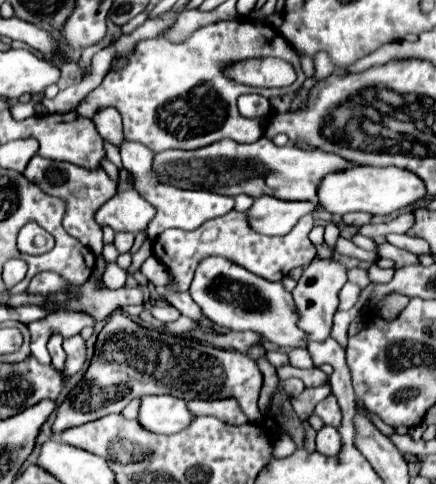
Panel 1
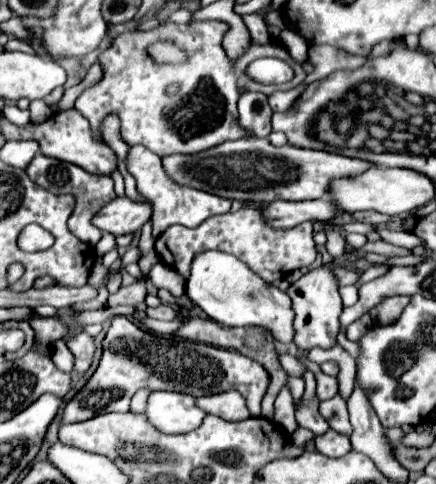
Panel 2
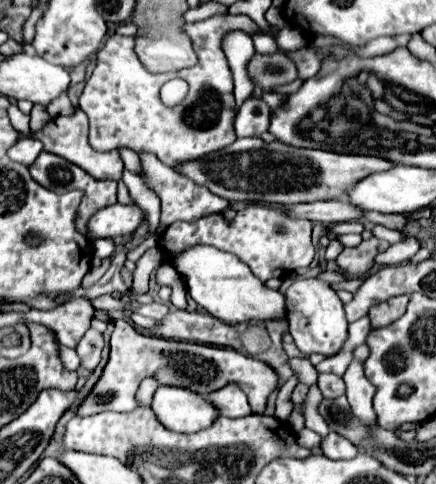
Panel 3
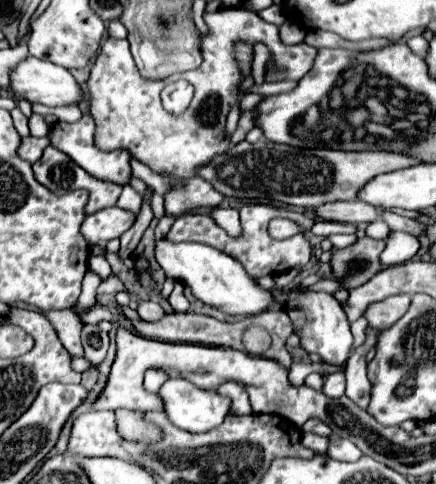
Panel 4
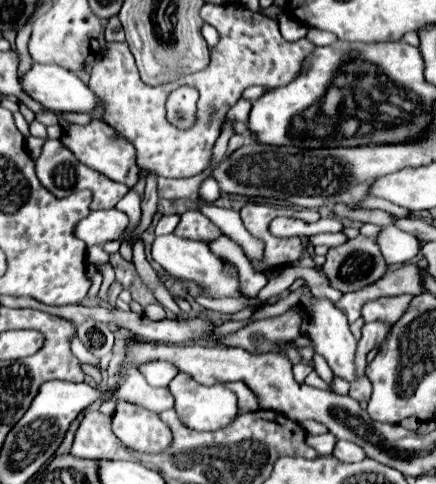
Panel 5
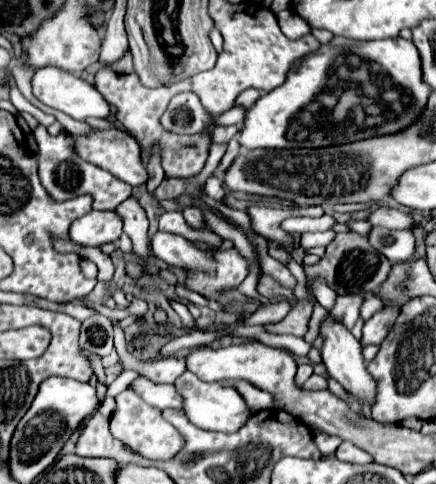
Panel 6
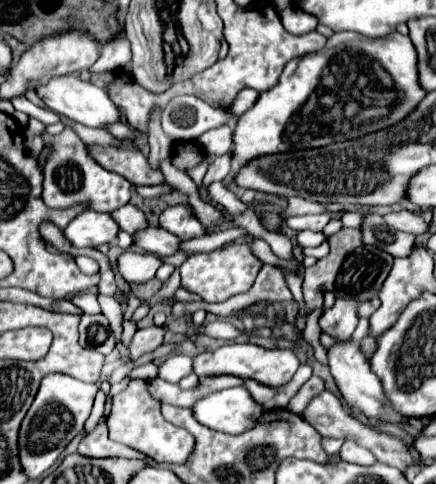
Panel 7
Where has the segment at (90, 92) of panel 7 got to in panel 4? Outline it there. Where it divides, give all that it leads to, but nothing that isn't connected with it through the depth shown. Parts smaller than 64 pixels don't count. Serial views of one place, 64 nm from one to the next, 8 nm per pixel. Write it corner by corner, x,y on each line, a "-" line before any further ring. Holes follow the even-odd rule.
28,56
10,70
10,88
30,102
44,106
62,106
82,100
80,86
74,76
52,62

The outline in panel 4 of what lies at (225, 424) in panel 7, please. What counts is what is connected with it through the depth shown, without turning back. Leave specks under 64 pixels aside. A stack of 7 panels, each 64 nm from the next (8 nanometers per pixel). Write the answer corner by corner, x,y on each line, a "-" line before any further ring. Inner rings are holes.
172,378
166,380
158,392
162,404
164,404
164,412
168,416
168,420
180,428
180,430
188,430
188,432
208,432
216,426
222,424
224,420
224,410
230,408
230,400
218,396
216,392
206,392
196,388
194,384
182,380
182,378

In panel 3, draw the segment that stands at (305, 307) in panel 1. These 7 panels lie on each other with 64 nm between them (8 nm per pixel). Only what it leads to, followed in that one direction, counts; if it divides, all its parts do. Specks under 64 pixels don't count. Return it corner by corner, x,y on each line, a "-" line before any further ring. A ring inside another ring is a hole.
314,276
304,280
294,280
286,288
286,308
288,308
290,334
302,354
320,352
324,356
334,356
340,352
346,340
348,322
344,318
344,304
340,302
330,282
314,278

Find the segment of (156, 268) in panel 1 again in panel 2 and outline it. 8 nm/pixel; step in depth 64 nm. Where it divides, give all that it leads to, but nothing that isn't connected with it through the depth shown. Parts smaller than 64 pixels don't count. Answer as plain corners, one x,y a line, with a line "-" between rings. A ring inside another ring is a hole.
156,262
152,268
150,268
150,272
148,272
148,278
152,280
152,284
156,286
156,288
166,288
166,290
170,290
174,296
180,296
182,292
184,292
184,280
182,280
182,276
174,270
174,268
168,268
166,264
162,264
162,262

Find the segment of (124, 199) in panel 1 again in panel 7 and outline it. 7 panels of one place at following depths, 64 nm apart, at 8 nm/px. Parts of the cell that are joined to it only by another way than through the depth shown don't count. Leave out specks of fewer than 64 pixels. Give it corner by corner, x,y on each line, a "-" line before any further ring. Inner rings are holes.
96,210
82,212
64,228
64,236
72,242
72,246
78,248
112,244
116,242
118,232
120,226
116,224
116,220
112,220
112,214

